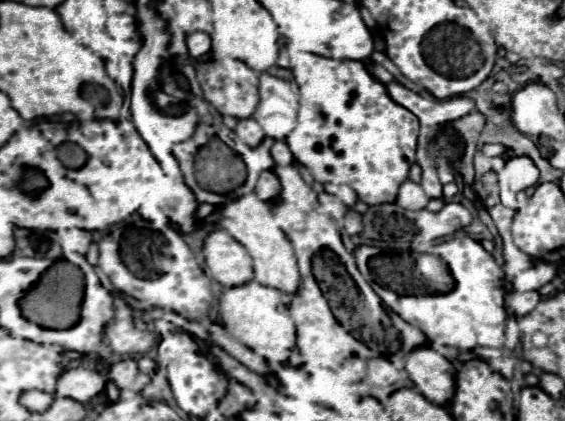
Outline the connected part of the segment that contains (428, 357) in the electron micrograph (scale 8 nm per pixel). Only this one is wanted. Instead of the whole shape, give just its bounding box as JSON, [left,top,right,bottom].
[405,347,455,405]

